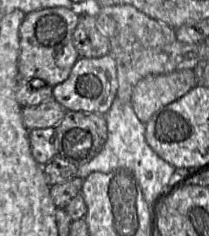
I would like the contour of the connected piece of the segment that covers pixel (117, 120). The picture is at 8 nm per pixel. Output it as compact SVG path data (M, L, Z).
M116 97L104 116L108 129L107 141L91 161L78 166L77 177L85 179L93 172L110 173L127 169L134 174L145 200L150 203L174 178L176 168L159 157L148 145L145 139L145 124L136 116L131 102L122 102Z

